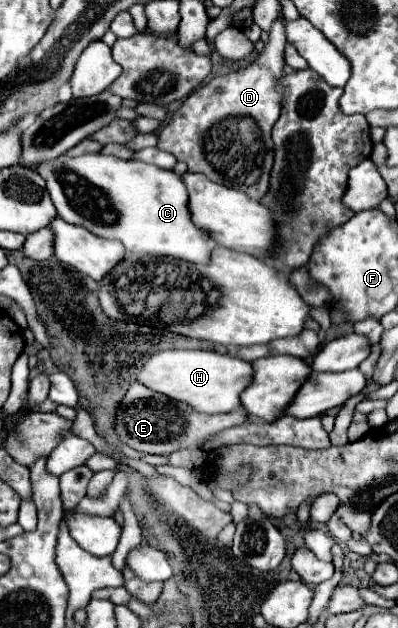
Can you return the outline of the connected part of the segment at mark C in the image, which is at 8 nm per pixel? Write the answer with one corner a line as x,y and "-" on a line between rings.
90,153
74,159
60,155
58,159
40,163
36,171
44,177
48,193
58,209
58,217
62,217
66,223
84,227
104,239
116,239
126,247
126,251
136,255
174,257
204,265
210,263
210,255
216,247
216,241
208,231
202,231
192,223
188,211
188,189
182,177
174,171
166,171
140,161
122,161
116,157
106,157
102,153

